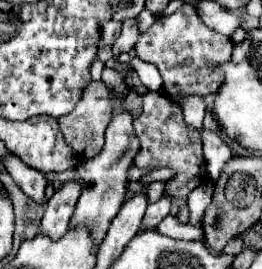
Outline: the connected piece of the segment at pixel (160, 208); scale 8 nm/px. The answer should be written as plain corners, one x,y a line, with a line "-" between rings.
162,197
160,201
156,203
150,203
148,209
146,209
146,215
142,219
142,231
148,231
148,229
156,229
156,225
170,213
170,199
168,197

